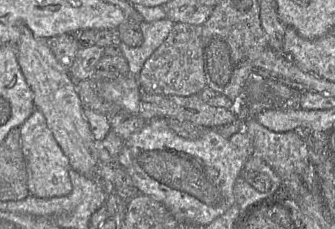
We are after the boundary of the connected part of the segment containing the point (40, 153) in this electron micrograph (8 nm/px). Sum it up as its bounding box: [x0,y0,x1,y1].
[20,108,70,198]

